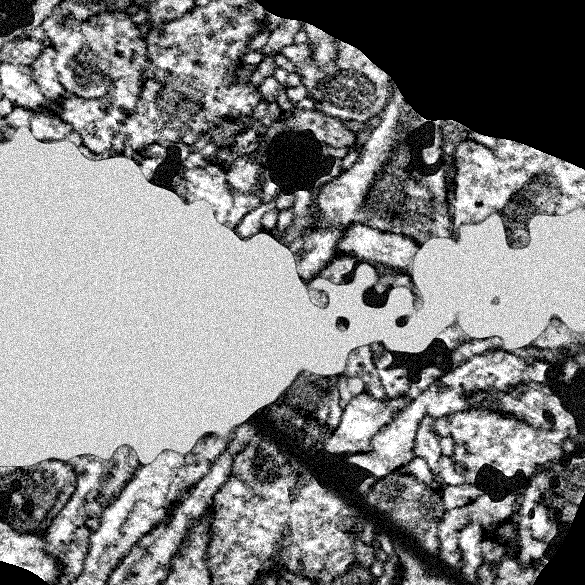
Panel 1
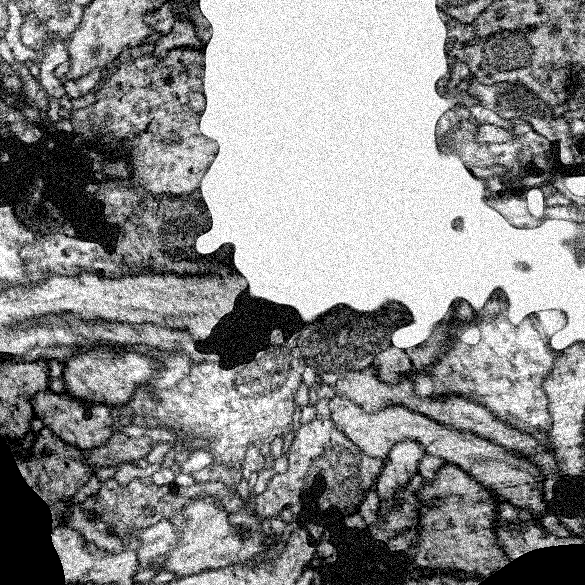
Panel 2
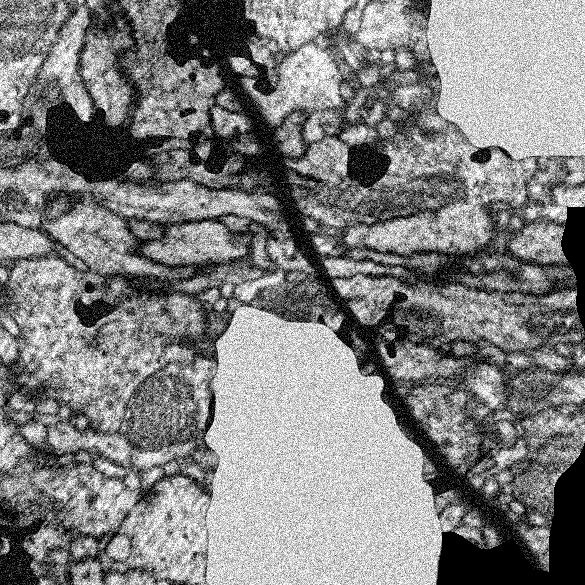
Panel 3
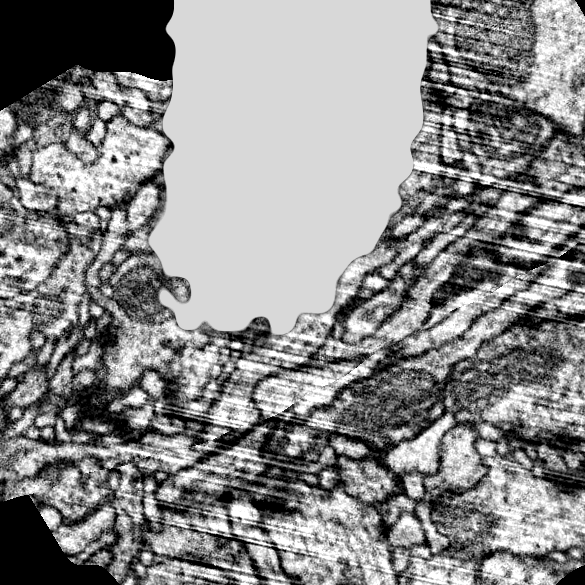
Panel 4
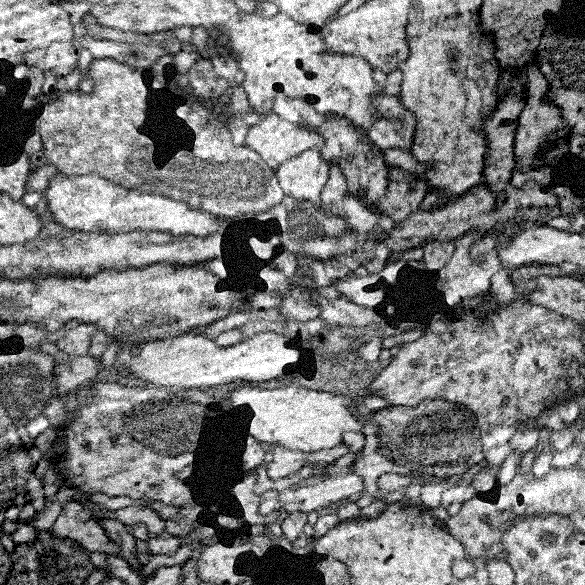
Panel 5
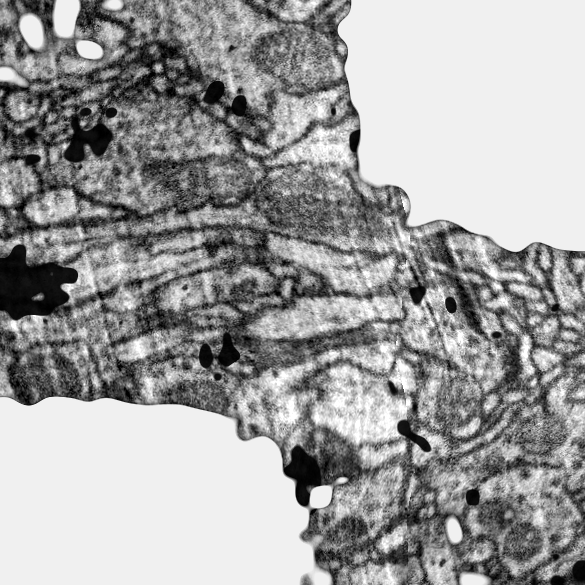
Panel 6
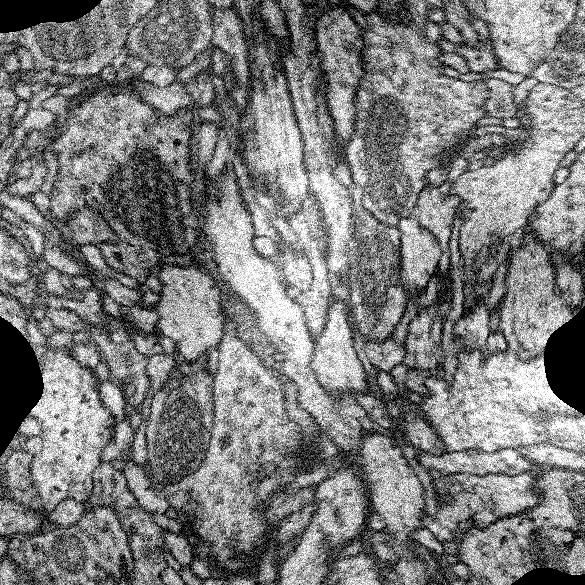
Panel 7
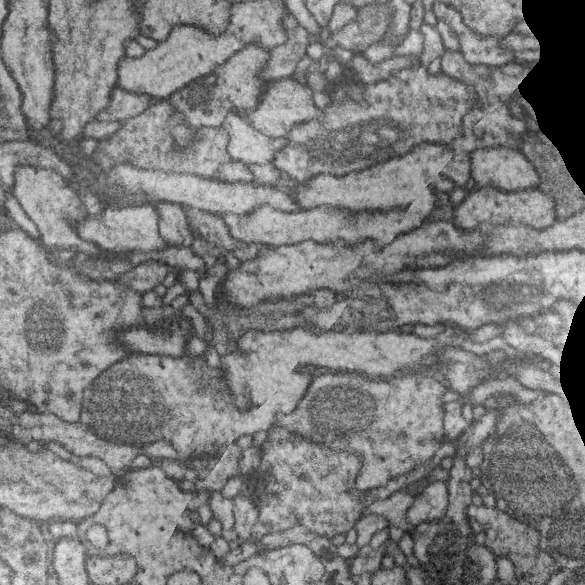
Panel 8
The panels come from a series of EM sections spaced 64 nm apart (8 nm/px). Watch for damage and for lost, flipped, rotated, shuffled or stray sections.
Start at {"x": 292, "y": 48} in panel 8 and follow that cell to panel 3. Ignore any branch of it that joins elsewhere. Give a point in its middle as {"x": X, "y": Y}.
{"x": 329, "y": 123}

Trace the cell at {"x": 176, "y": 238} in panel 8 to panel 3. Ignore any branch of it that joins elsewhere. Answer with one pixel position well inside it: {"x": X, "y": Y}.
{"x": 239, "y": 226}

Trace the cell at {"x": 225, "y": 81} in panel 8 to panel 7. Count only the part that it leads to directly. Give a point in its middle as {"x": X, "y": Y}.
{"x": 423, "y": 346}

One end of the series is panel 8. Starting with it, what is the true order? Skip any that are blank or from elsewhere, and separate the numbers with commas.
8, 3, 5, 7, 4, 6, 1, 2

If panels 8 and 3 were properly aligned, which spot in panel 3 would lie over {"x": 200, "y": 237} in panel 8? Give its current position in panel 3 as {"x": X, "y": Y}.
{"x": 264, "y": 248}

